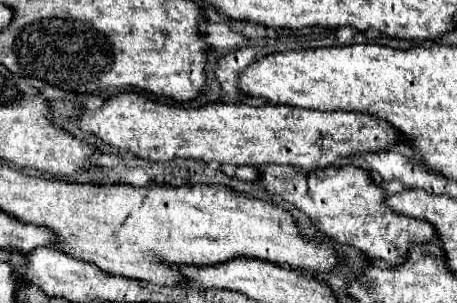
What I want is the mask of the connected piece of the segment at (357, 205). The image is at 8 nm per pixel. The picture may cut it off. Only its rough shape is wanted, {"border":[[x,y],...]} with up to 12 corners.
{"border":[[258,167],[322,233],[396,267],[440,241],[360,167]]}

